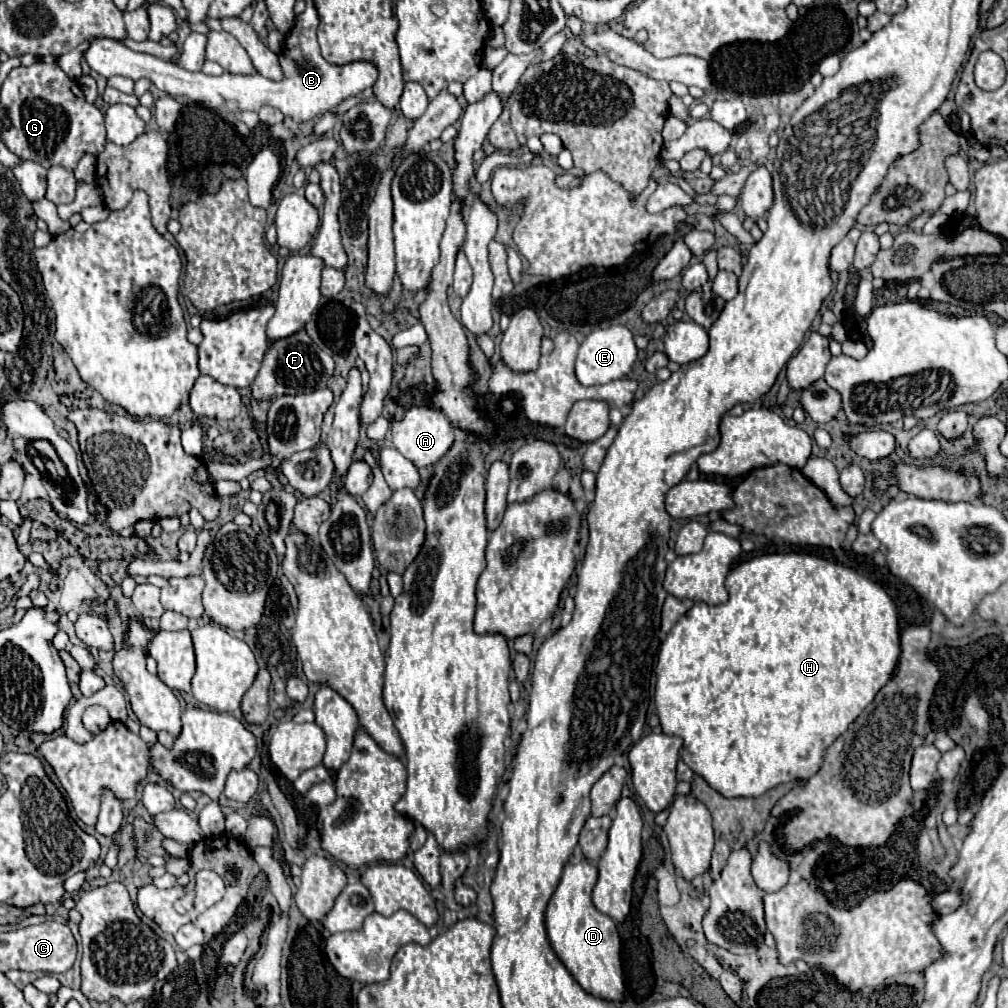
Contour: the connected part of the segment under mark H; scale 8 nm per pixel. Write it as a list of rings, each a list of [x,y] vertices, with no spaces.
[[[803,552],[771,553],[759,555],[743,561],[727,575],[725,587],[729,599],[723,605],[709,607],[705,603],[695,603],[669,631],[661,645],[657,661],[657,687],[655,687],[655,707],[663,727],[663,733],[683,737],[681,759],[683,763],[703,777],[717,793],[725,797],[759,797],[765,791],[799,777],[811,777],[819,771],[827,747],[847,731],[847,727],[861,715],[861,711],[875,699],[877,691],[891,679],[897,659],[899,659],[899,619],[893,601],[883,591],[883,587],[857,571],[841,563],[815,557]]]

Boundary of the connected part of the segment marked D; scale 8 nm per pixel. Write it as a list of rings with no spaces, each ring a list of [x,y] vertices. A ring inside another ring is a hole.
[[[587,859],[569,861],[563,867],[561,881],[551,895],[545,909],[545,929],[549,943],[575,981],[591,995],[621,1001],[625,997],[623,969],[621,969],[621,941],[617,927],[611,917],[595,909],[591,901],[591,891],[597,883],[597,867]]]

